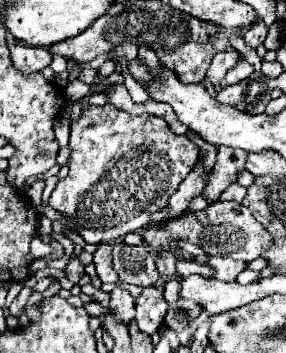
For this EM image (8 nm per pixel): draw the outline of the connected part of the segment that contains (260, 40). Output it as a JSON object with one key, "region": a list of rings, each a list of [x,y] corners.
{"region":[[[258,20],[258,24],[252,24],[252,28],[248,28],[248,30],[244,32],[244,40],[246,40],[246,44],[248,44],[252,50],[256,50],[258,46],[264,44],[266,34],[268,34],[268,26],[266,26],[262,20]]]}

